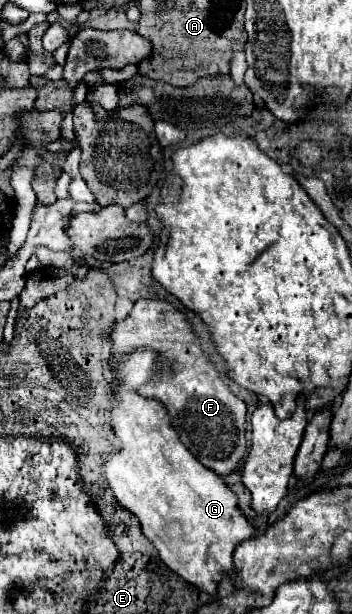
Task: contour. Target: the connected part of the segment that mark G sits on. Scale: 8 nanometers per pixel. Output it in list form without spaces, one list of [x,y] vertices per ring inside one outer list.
[[[136,348],[112,370],[116,388],[110,392],[110,420],[122,448],[108,454],[104,476],[120,506],[130,510],[142,526],[142,534],[156,546],[160,560],[186,582],[216,594],[222,572],[232,572],[232,552],[236,544],[254,534],[252,524],[238,508],[236,494],[224,480],[202,466],[180,442],[172,416],[156,398],[138,394],[138,386],[158,374],[158,354]]]

